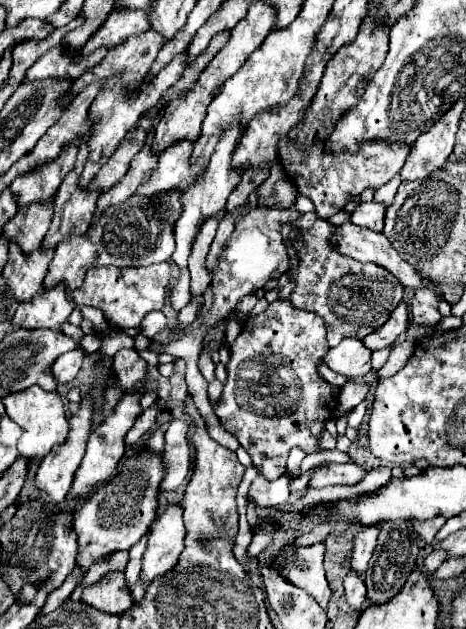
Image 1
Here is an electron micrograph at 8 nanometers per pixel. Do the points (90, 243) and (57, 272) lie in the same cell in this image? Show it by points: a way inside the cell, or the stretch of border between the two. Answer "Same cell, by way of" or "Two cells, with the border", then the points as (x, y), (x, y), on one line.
Same cell, by way of (72, 254)

